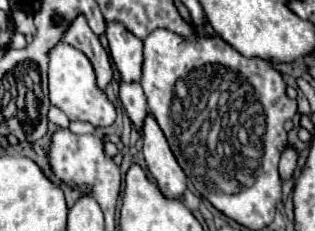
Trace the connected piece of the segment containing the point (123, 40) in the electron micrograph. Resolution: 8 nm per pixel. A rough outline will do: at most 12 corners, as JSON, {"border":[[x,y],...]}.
{"border":[[106,24],[108,50],[124,82],[142,74],[142,40]]}

